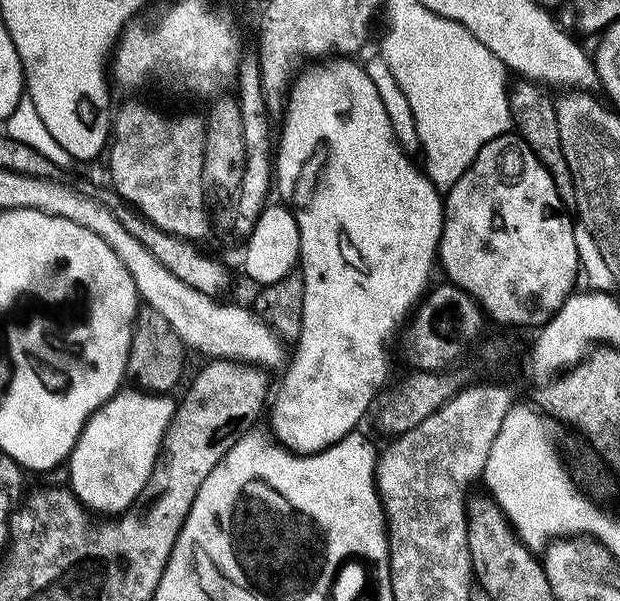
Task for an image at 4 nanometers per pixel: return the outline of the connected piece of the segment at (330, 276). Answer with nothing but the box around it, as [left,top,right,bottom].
[269,60,444,454]

